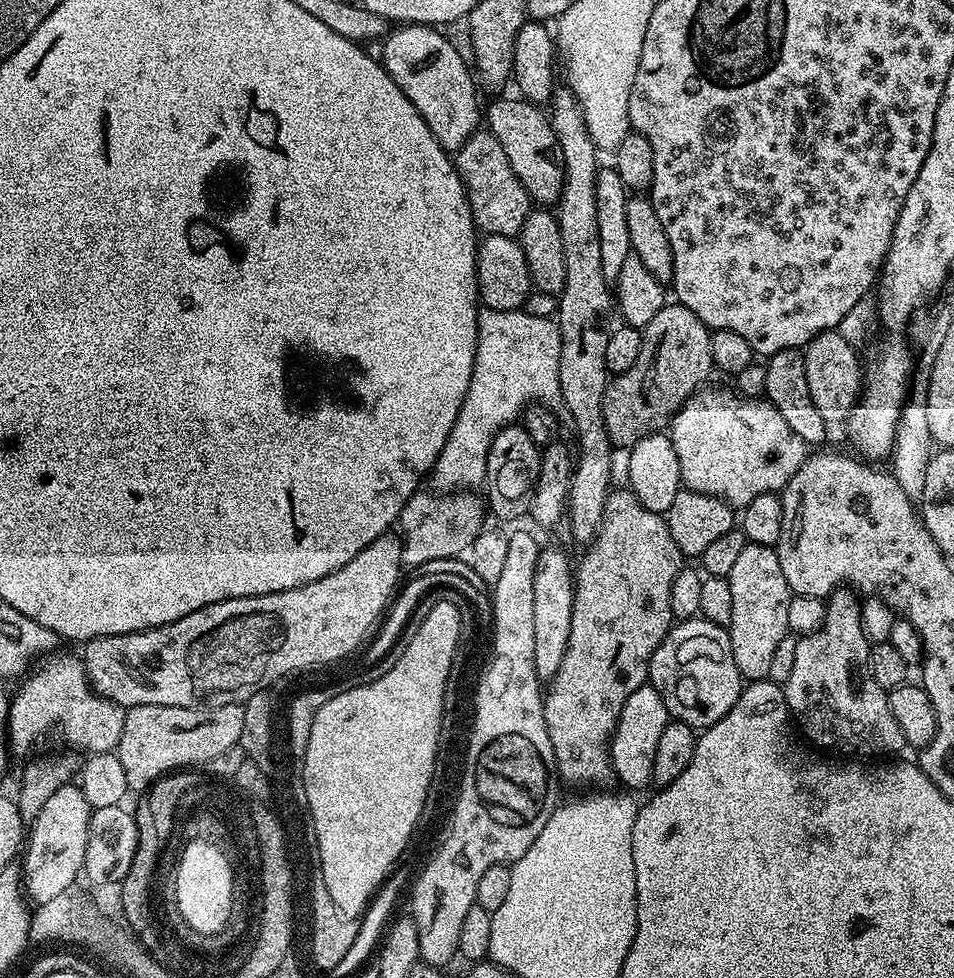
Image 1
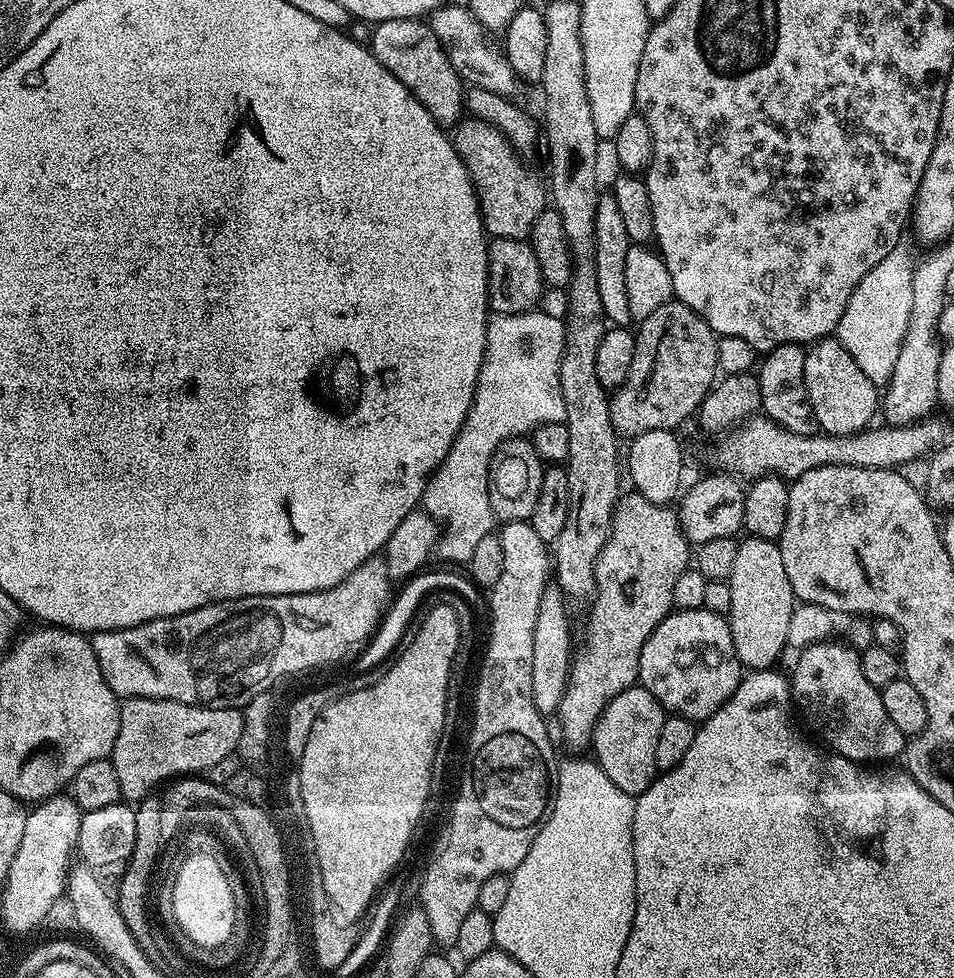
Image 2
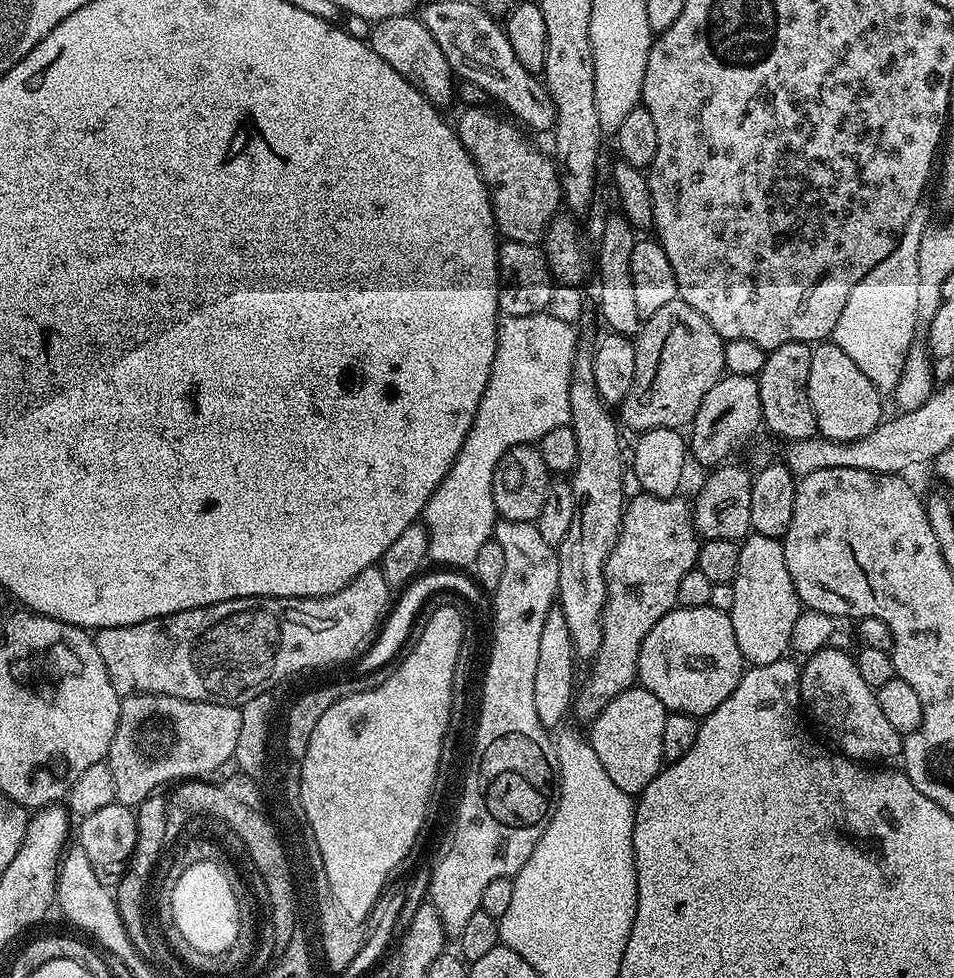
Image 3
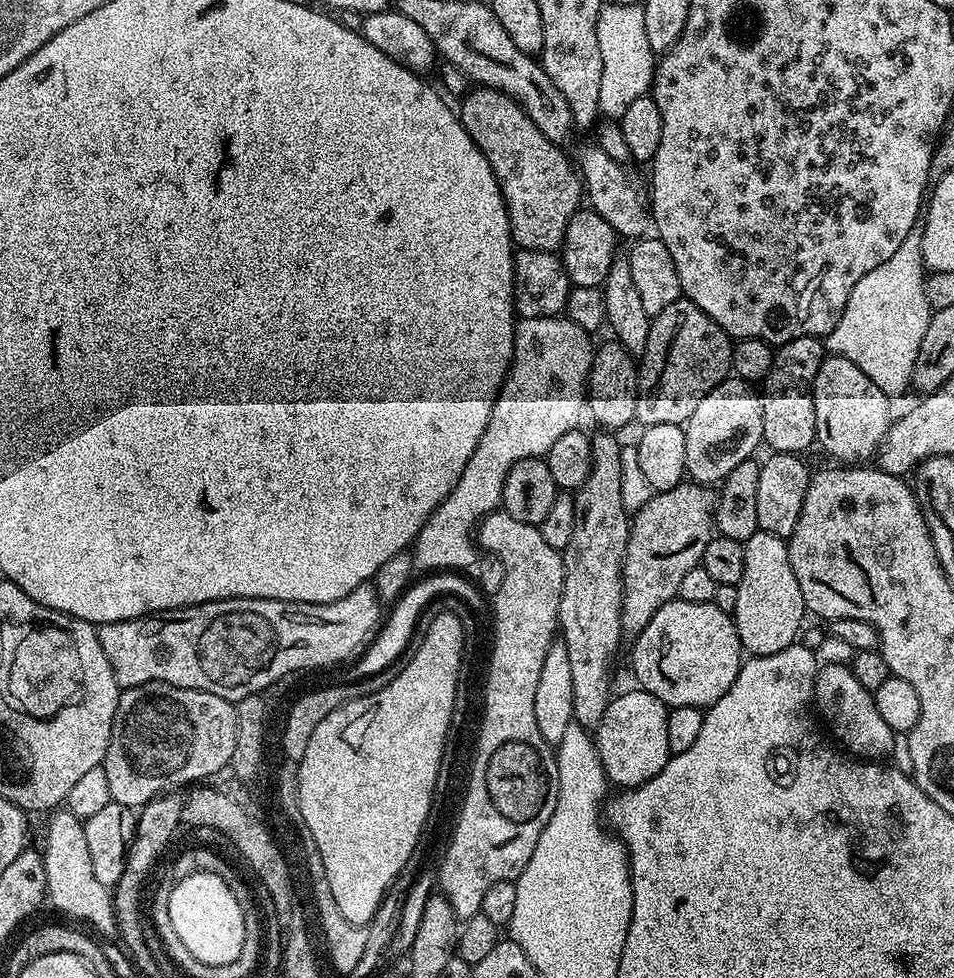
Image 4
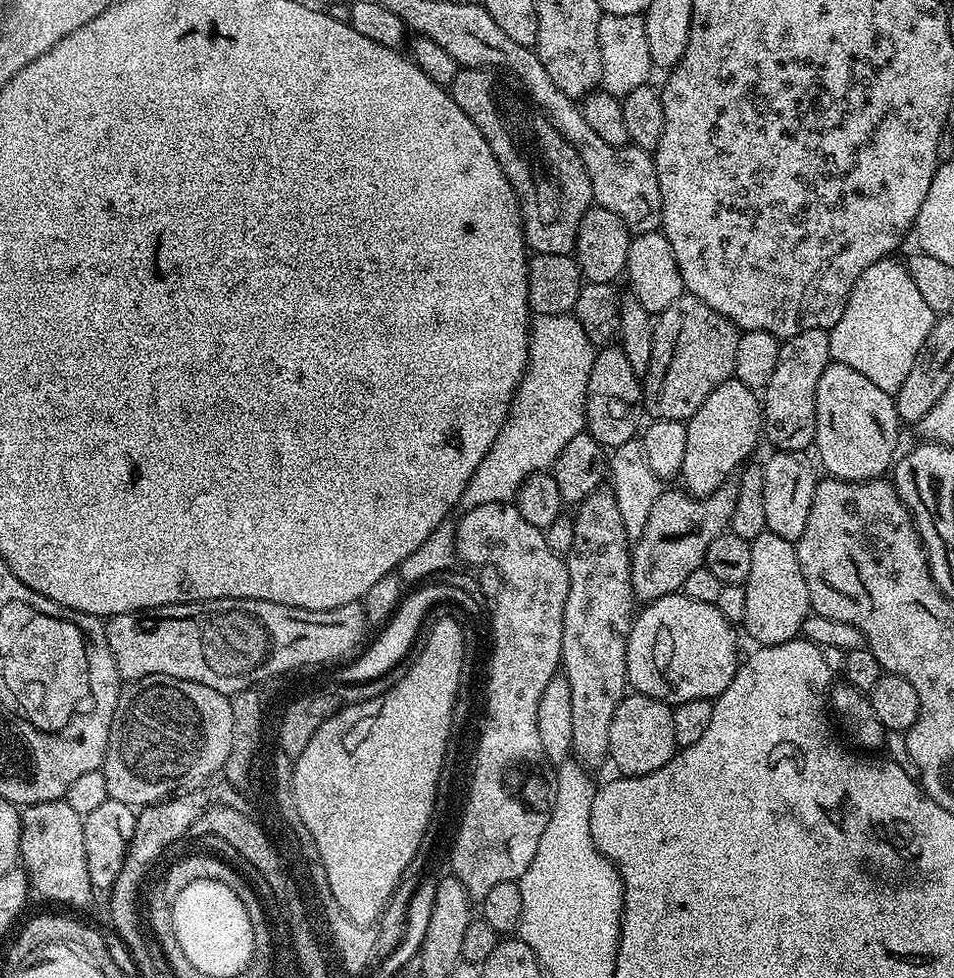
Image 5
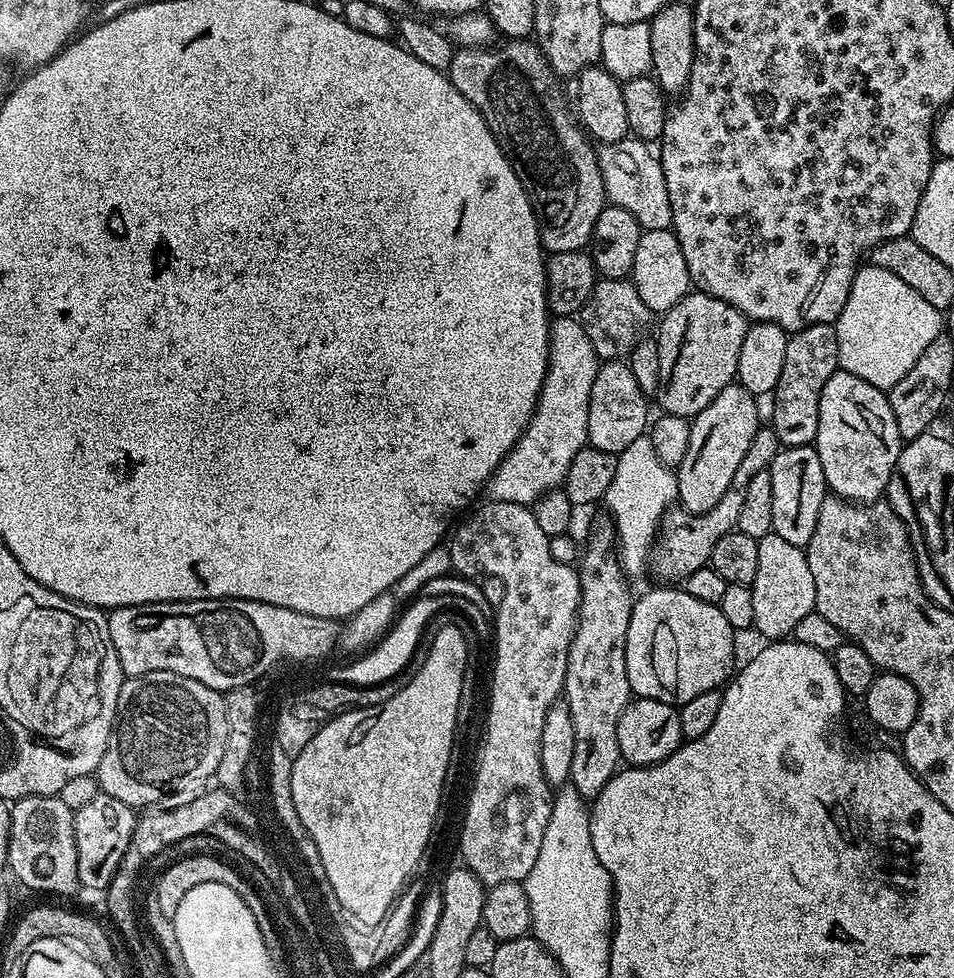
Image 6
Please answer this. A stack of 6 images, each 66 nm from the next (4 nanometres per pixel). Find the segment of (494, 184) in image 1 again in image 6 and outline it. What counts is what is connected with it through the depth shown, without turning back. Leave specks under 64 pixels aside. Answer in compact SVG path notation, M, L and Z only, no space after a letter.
M516 38L511 42L504 42L501 48L496 47L457 47L446 71L448 81L452 83L454 90L458 90L480 111L498 146L502 146L502 150L508 155L508 160L514 166L532 208L536 211L540 243L549 253L579 252L587 249L592 243L598 214L602 214L606 207L602 170L598 166L593 141L578 123L570 107L569 97L567 100L560 89L561 77L548 65L548 59L545 58L539 43L528 38Z

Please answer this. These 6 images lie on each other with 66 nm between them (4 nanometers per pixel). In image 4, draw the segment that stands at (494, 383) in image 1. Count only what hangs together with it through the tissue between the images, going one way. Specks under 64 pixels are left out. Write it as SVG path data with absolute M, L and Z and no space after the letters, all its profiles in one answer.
M563 315L543 316L542 318L523 318L515 325L514 331L514 354L512 355L512 364L508 368L508 377L504 379L504 384L500 388L499 394L496 395L494 402L494 410L490 414L490 422L486 426L486 430L482 434L482 438L478 442L478 446L474 450L474 454L470 454L470 462L466 462L466 470L462 470L462 478L458 478L458 482L454 486L454 490L450 490L450 494L441 504L430 514L430 518L422 526L422 530L416 536L414 543L410 548L413 569L420 568L424 574L435 574L441 570L464 570L462 568L471 569L478 560L478 544L474 539L474 533L477 531L478 525L484 517L497 511L501 507L500 499L502 498L502 486L506 482L506 474L510 474L510 470L518 462L523 460L534 460L537 458L547 457L550 446L554 446L554 442L558 442L558 438L562 438L562 434L566 434L566 430L574 430L581 423L580 415L586 412L586 389L588 386L588 371L592 365L592 353L594 344L591 344L589 333L582 330L582 326L575 324L573 320L565 318Z

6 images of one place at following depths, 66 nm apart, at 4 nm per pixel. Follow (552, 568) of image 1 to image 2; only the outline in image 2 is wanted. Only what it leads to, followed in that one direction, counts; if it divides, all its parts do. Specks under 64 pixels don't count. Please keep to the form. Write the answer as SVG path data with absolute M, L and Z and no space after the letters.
M545 587L538 602L538 622L534 622L534 659L530 669L530 690L534 706L542 714L555 713L559 709L572 669L574 640L572 644L572 624L568 621L568 608L564 605L564 600L566 601L565 593L559 587Z

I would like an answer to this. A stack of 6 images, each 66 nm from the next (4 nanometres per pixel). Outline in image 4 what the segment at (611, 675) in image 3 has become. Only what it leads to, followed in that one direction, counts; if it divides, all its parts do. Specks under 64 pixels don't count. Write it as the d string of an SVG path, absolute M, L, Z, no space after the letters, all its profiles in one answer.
M681 482L665 492L657 492L650 496L641 508L634 512L628 529L628 545L624 555L624 597L622 598L622 616L620 627L629 637L635 638L672 600L677 599L676 591L682 578L694 566L704 559L704 551L714 535L714 509L718 504L716 496L711 487L695 482Z

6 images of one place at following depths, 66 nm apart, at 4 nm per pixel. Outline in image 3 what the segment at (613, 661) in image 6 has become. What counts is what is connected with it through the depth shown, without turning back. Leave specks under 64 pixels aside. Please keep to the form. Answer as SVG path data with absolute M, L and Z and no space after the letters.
M577 351L570 374L570 426L578 442L578 462L570 473L574 490L574 518L570 530L556 549L558 558L558 607L570 626L570 638L581 661L593 659L604 637L604 603L608 597L604 567L610 550L620 537L626 497L623 474L626 452L620 449L618 420L598 394L594 382L592 352Z

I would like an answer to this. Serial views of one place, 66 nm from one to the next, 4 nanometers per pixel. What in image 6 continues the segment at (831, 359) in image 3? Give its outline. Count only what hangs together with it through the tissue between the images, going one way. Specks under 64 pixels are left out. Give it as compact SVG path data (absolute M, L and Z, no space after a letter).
M838 370L830 374L822 386L814 447L822 462L824 483L835 495L858 504L879 501L887 493L902 447L886 392L852 373Z

